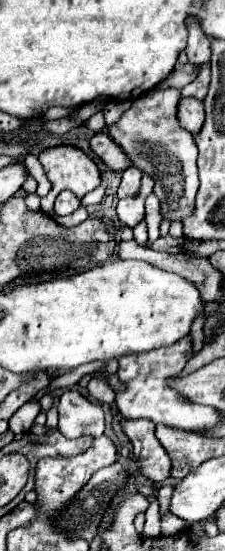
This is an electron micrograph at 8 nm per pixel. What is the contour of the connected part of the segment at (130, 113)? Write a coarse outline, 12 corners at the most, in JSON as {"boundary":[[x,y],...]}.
{"boundary":[[152,90],[108,126],[154,180],[162,220],[194,214],[194,138],[180,90]]}

